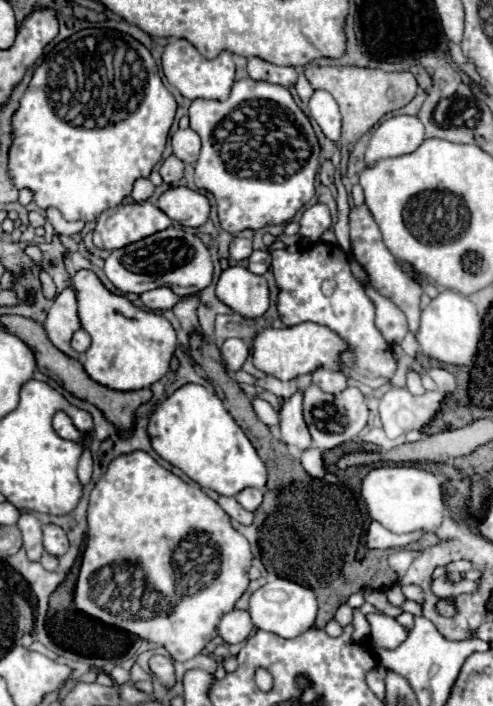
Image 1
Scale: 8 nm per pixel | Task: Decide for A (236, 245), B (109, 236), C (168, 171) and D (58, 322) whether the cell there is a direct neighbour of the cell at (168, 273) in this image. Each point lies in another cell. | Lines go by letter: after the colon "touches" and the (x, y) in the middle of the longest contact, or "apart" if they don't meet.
A: apart
B: touches (142, 239)
C: apart
D: apart

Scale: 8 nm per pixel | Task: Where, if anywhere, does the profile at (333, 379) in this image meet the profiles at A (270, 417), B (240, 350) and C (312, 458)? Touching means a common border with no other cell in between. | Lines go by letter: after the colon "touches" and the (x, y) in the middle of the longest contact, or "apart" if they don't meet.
A: apart
B: apart
C: apart

